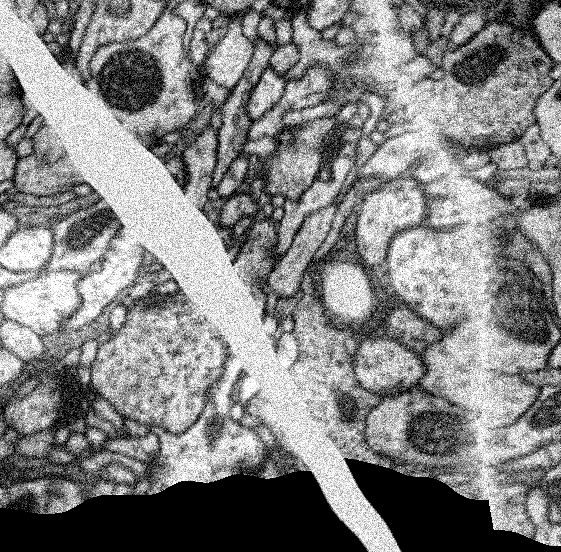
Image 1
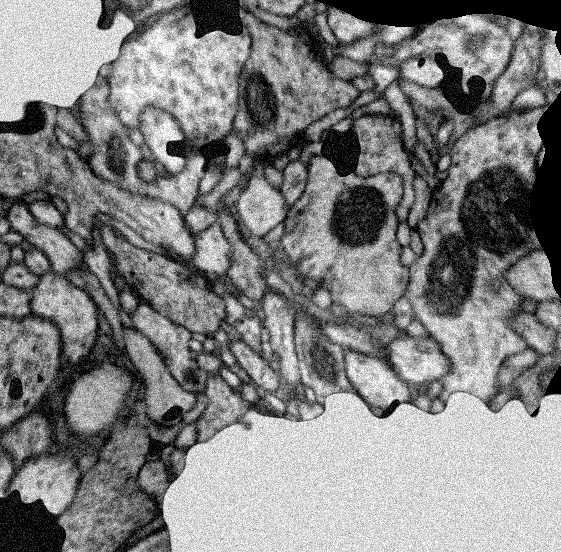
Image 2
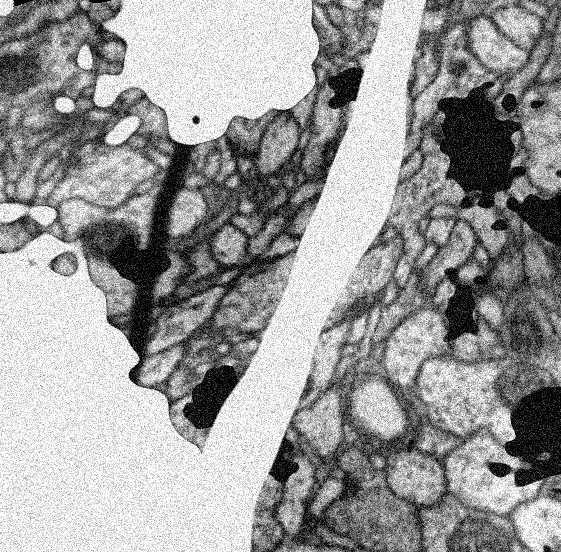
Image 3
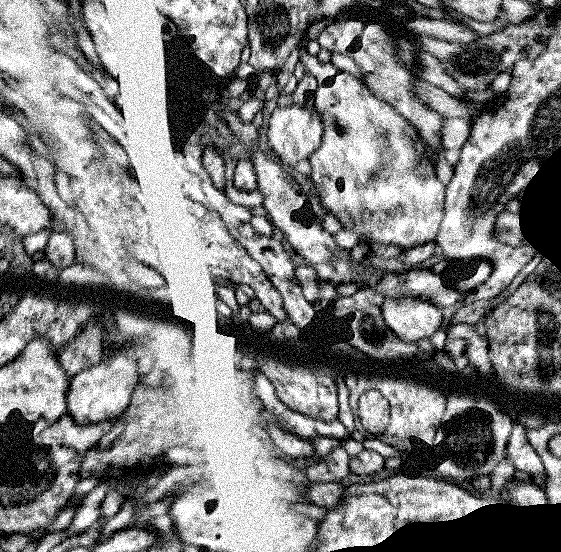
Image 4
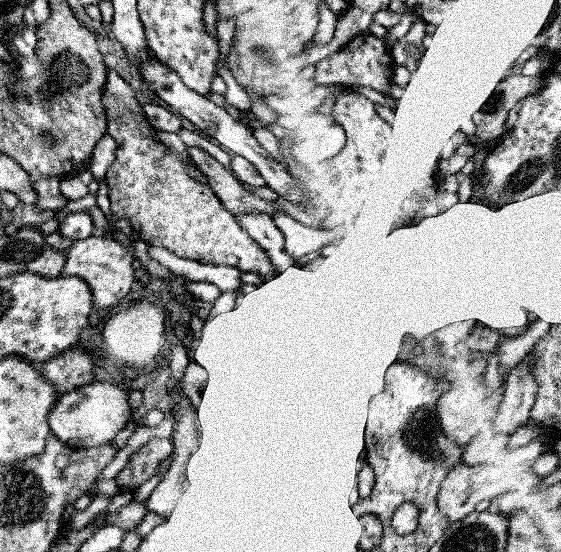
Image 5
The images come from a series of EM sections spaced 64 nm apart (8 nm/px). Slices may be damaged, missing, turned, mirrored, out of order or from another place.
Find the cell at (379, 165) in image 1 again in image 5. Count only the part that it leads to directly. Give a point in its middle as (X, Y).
(2, 174)

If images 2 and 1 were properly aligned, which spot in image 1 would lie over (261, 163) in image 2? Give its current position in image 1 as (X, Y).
(235, 19)

